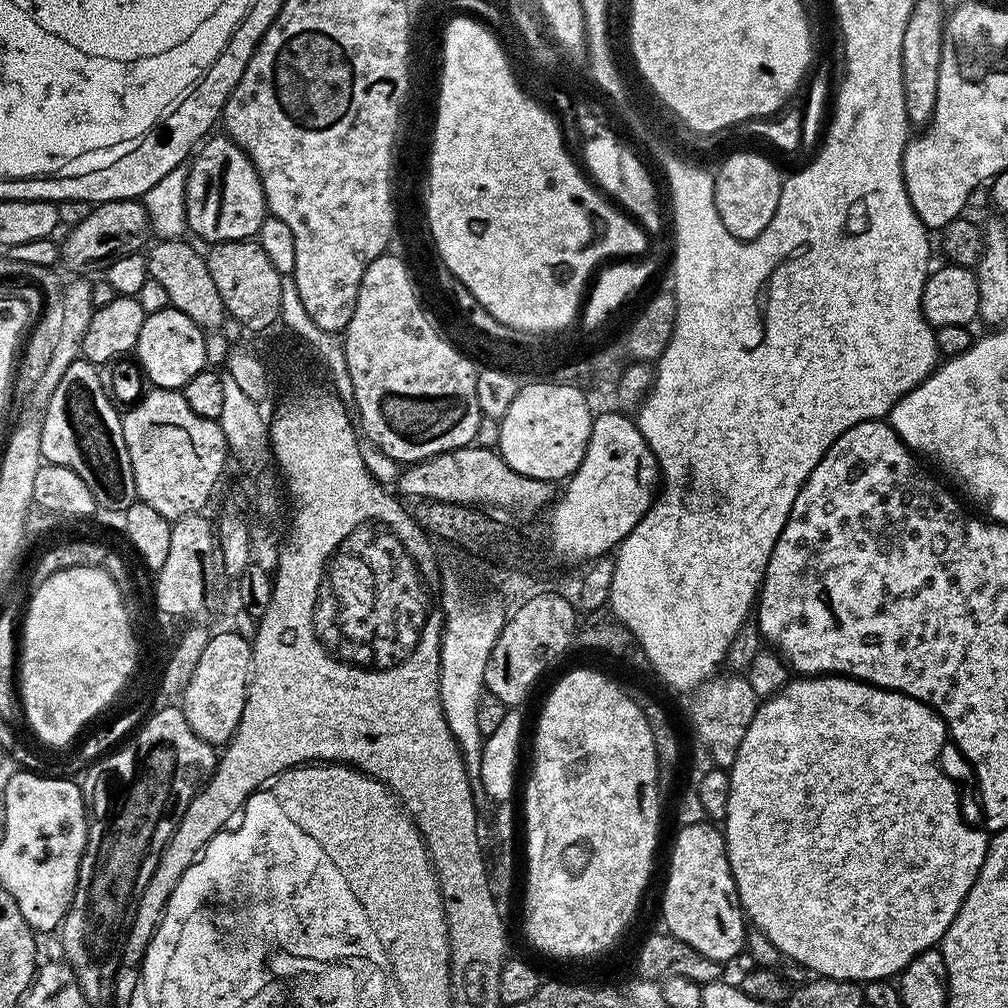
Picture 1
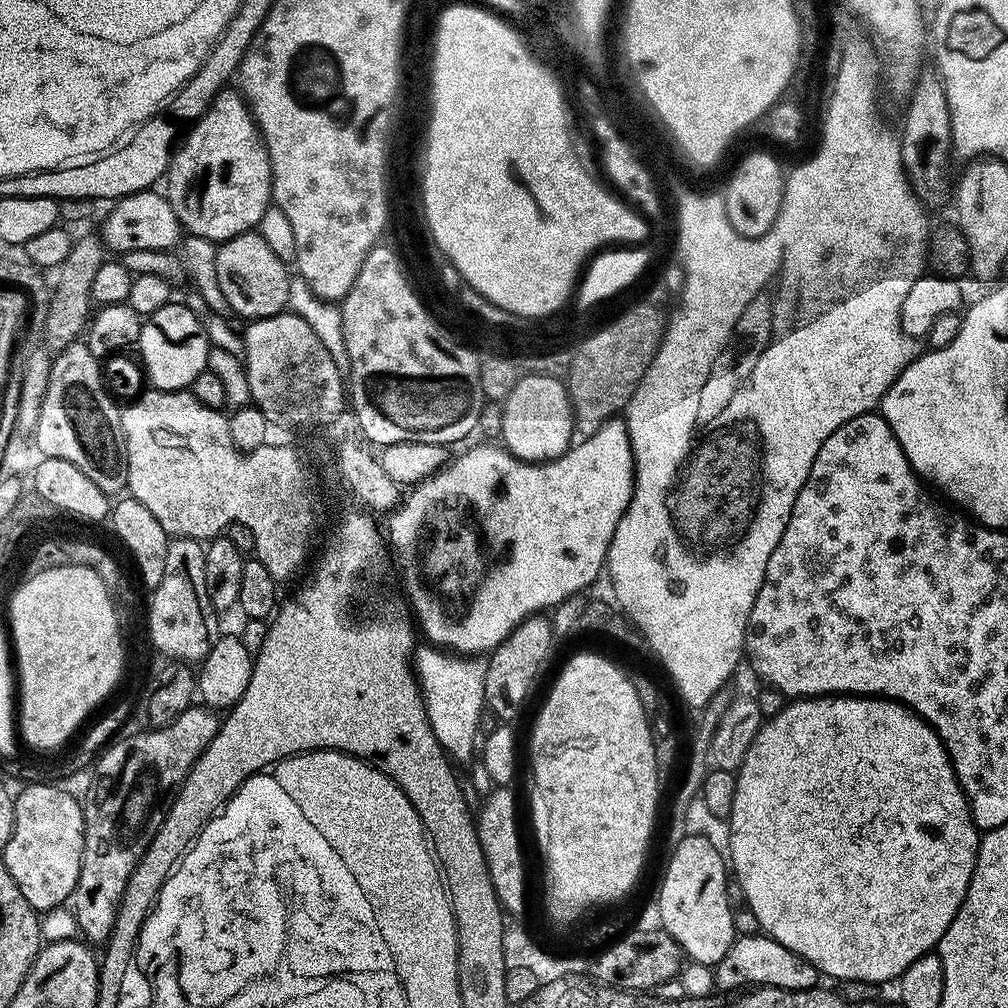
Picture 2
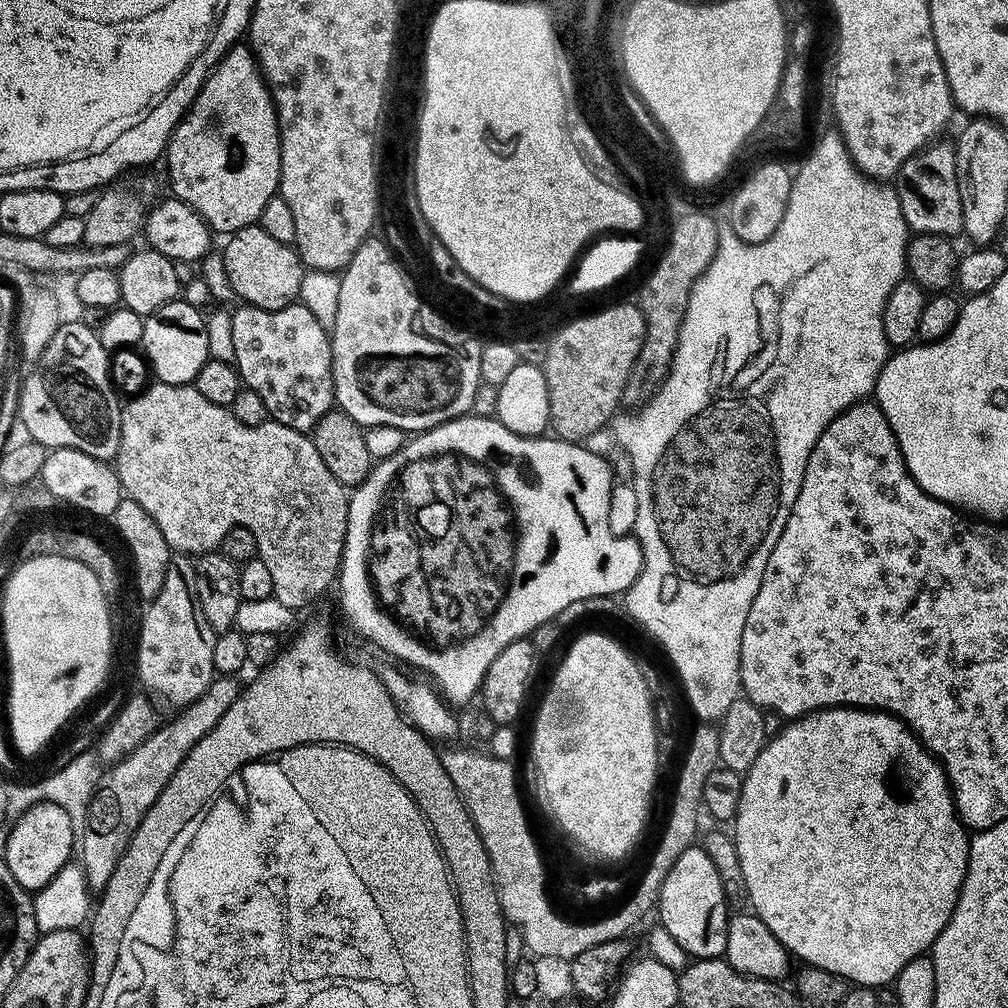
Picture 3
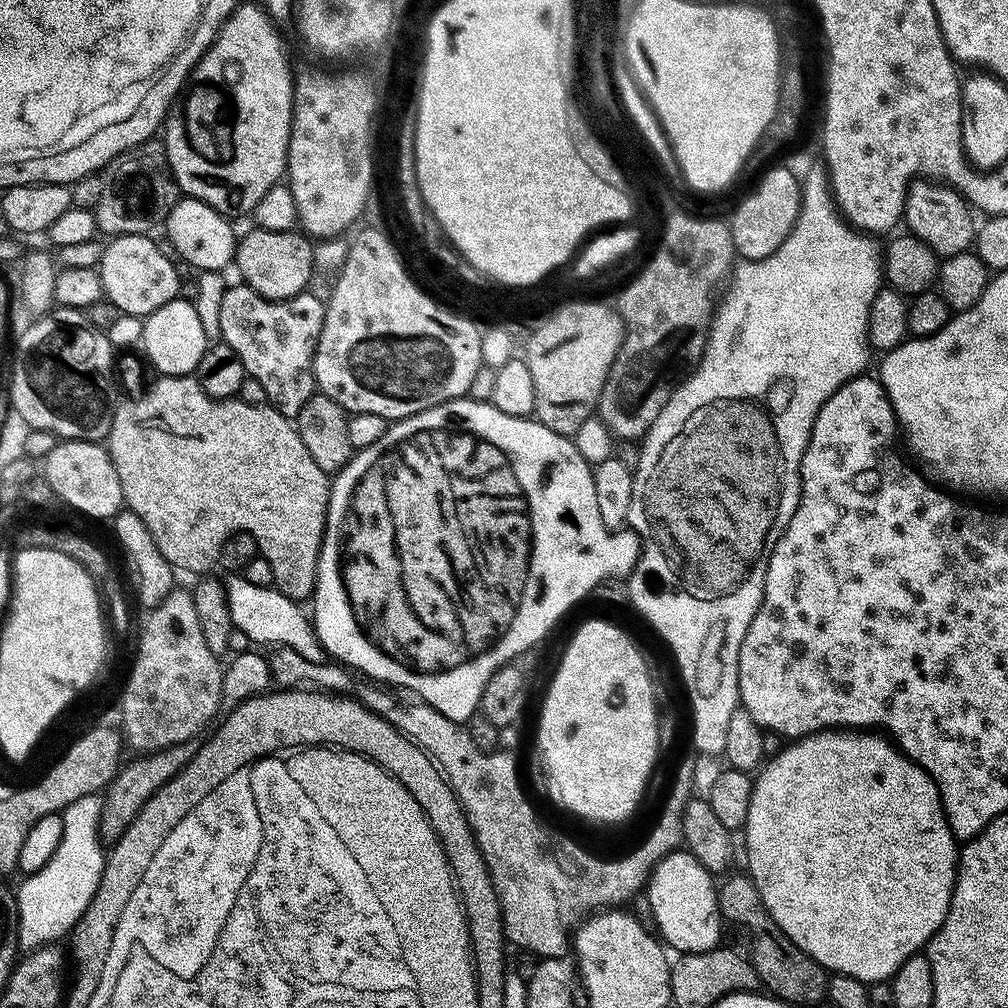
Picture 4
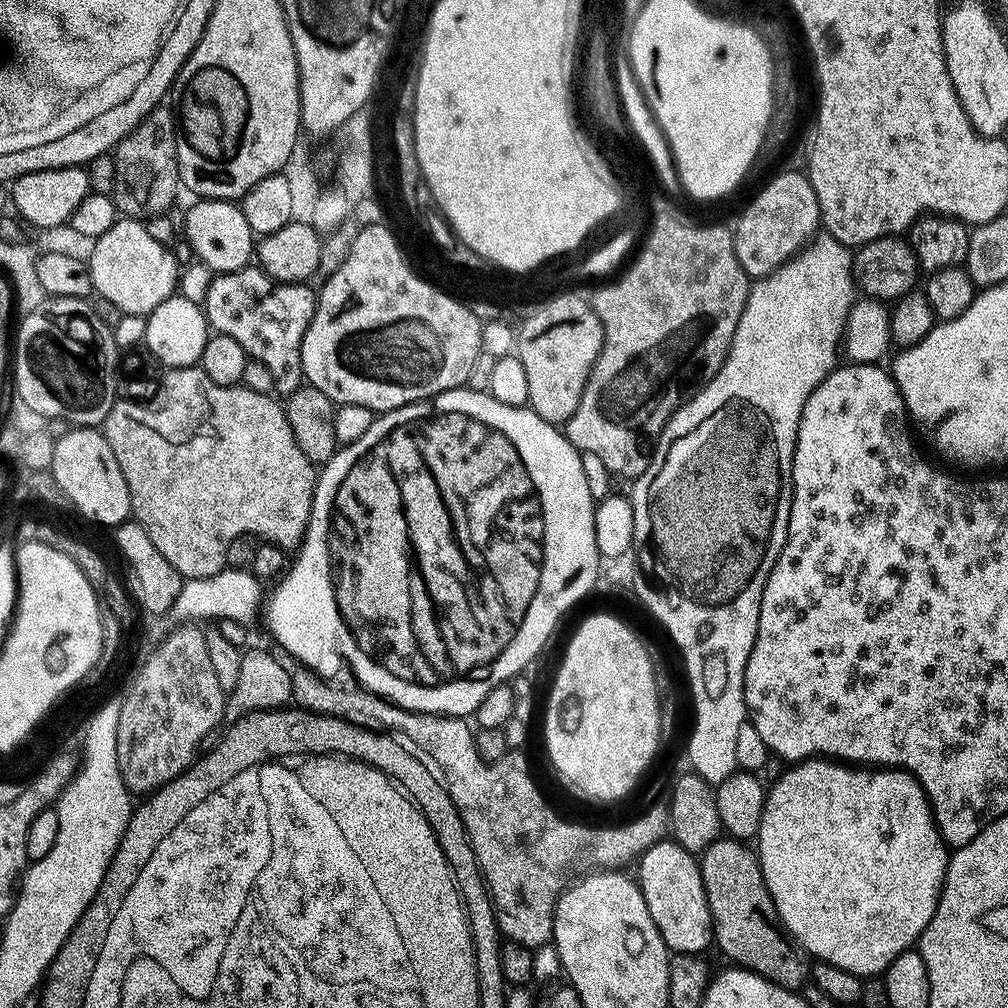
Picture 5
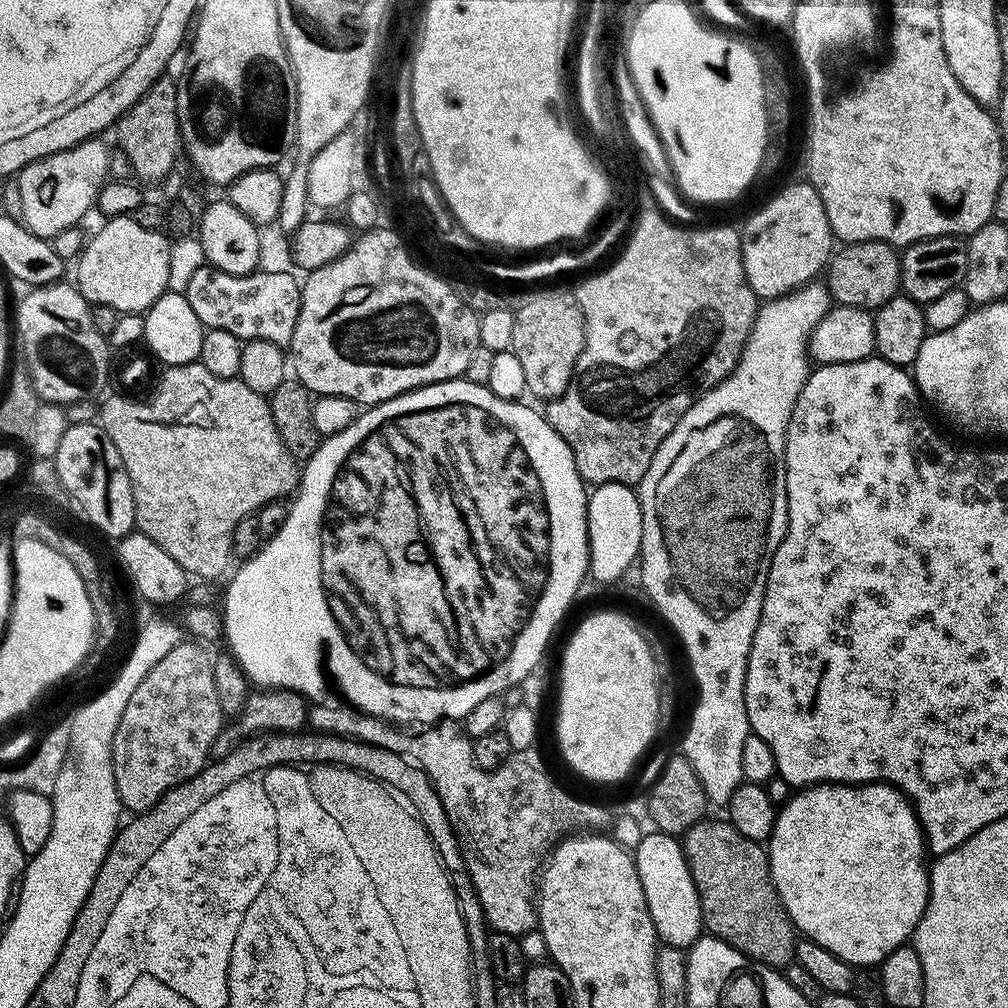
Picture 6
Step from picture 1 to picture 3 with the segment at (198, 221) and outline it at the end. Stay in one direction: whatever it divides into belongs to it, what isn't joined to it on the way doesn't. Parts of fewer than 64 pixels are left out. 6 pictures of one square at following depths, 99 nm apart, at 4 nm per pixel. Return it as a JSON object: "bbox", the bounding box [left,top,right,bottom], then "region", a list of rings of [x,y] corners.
{"bbox":[166,46,280,234],"region":[[[237,46],[229,50],[222,58],[222,62],[218,62],[218,66],[212,71],[210,78],[206,78],[202,90],[198,90],[198,98],[194,98],[190,110],[182,118],[182,122],[178,122],[178,126],[170,138],[166,149],[167,160],[168,180],[172,183],[171,195],[192,207],[207,222],[213,233],[231,234],[259,221],[266,202],[270,202],[270,198],[277,195],[280,187],[280,123],[276,117],[276,107],[272,101],[268,82],[260,72],[260,66],[256,62],[256,55],[252,53],[251,47]]]}

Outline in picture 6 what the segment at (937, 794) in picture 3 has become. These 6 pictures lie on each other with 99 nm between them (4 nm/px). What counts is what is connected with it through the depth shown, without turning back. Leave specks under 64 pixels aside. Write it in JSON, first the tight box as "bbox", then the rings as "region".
{"bbox":[766,782,929,966],"region":[[[877,782],[874,784],[814,784],[810,788],[799,789],[786,803],[779,805],[772,837],[766,841],[768,869],[772,871],[772,881],[780,895],[782,906],[792,920],[797,933],[801,937],[818,942],[830,954],[838,954],[838,958],[847,964],[861,966],[872,964],[878,966],[894,950],[905,947],[911,941],[918,922],[928,905],[929,861],[926,857],[924,832],[920,829],[920,819],[912,808],[912,801],[891,784]]]}

